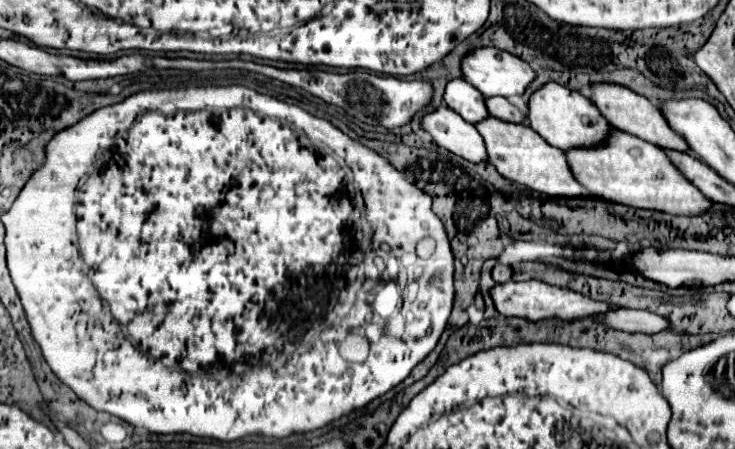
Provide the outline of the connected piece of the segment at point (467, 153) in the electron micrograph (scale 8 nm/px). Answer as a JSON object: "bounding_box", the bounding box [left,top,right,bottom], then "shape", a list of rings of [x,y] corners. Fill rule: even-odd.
{"bounding_box":[420,105,488,163],"shape":[[[440,105],[438,109],[424,113],[420,125],[432,135],[436,145],[448,149],[454,155],[464,157],[472,163],[488,159],[484,141],[476,127],[460,119],[460,115],[456,115],[456,111],[452,111],[450,107]]]}

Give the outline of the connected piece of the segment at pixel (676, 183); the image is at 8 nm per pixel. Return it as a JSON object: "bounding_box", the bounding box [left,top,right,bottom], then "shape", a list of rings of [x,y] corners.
{"bounding_box":[564,129,712,215],"shape":[[[610,129],[604,143],[598,143],[596,147],[568,149],[564,151],[564,157],[576,181],[604,199],[616,199],[632,207],[660,209],[674,215],[698,215],[712,205],[712,201],[676,171],[662,149],[618,129]]]}

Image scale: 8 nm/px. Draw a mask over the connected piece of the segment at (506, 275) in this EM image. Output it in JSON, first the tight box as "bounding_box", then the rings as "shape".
{"bounding_box":[492,263,512,283],"shape":[[[496,263],[494,269],[492,269],[492,279],[494,279],[496,283],[510,281],[510,279],[512,279],[512,267],[510,267],[510,265],[502,265],[502,263]]]}

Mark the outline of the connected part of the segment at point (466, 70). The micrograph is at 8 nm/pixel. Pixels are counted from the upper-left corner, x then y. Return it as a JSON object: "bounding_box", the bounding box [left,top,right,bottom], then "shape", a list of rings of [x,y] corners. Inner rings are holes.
{"bounding_box":[460,47,534,97],"shape":[[[478,47],[474,51],[468,51],[462,57],[460,67],[462,67],[464,79],[470,85],[474,85],[484,97],[522,95],[526,85],[534,79],[534,69],[528,63],[524,63],[522,59],[516,59],[516,55],[512,55],[508,51],[500,51],[496,47]]]}

